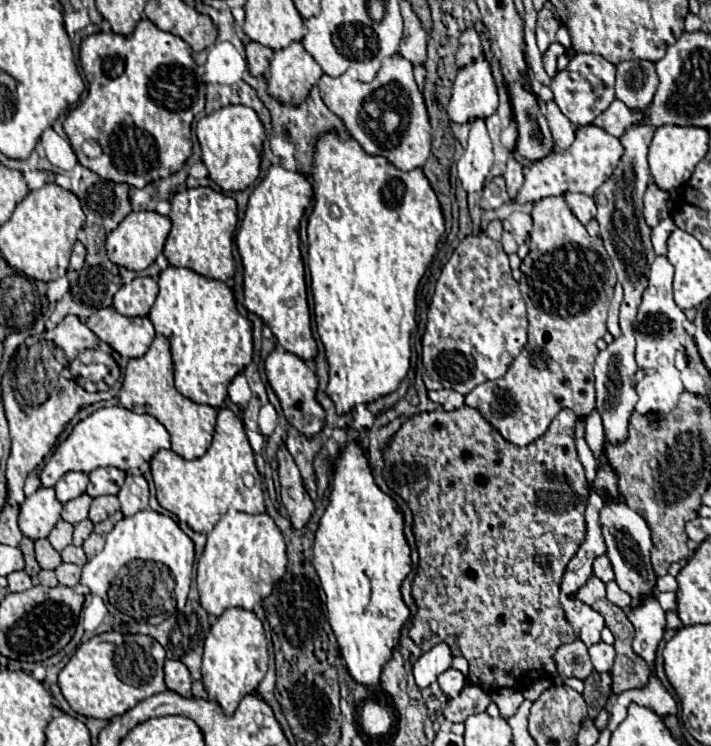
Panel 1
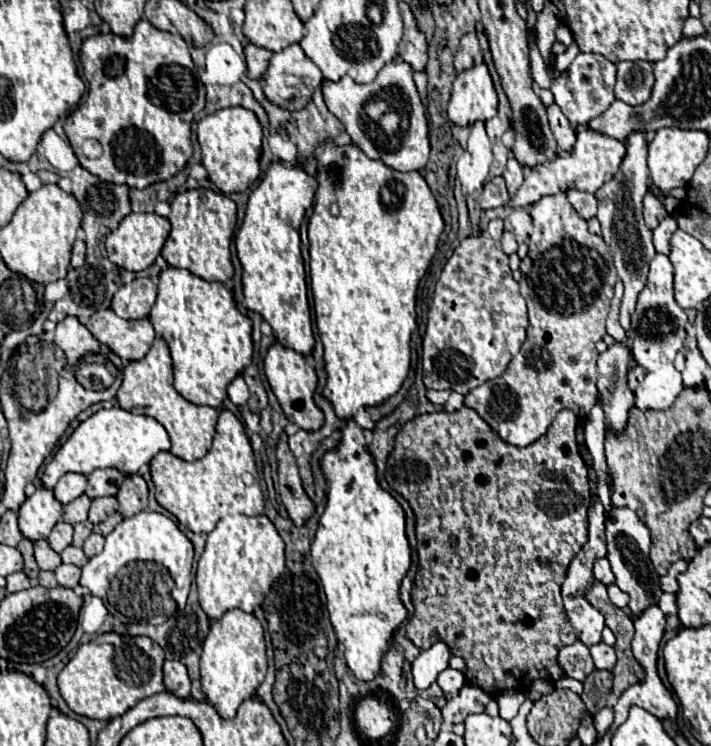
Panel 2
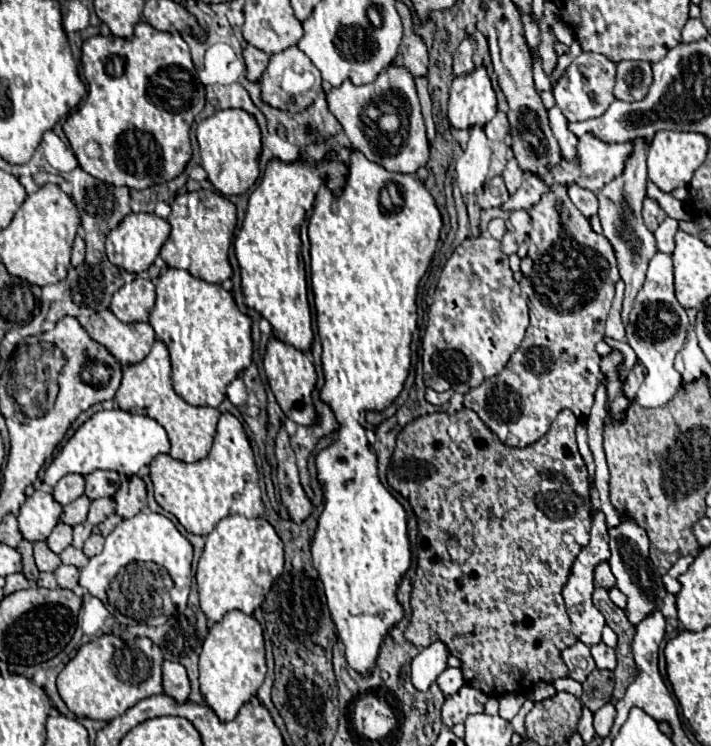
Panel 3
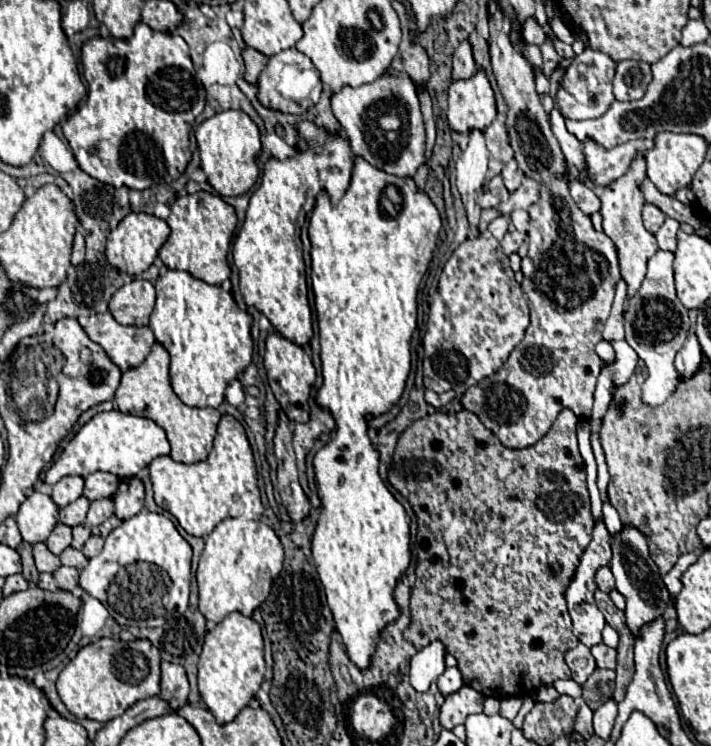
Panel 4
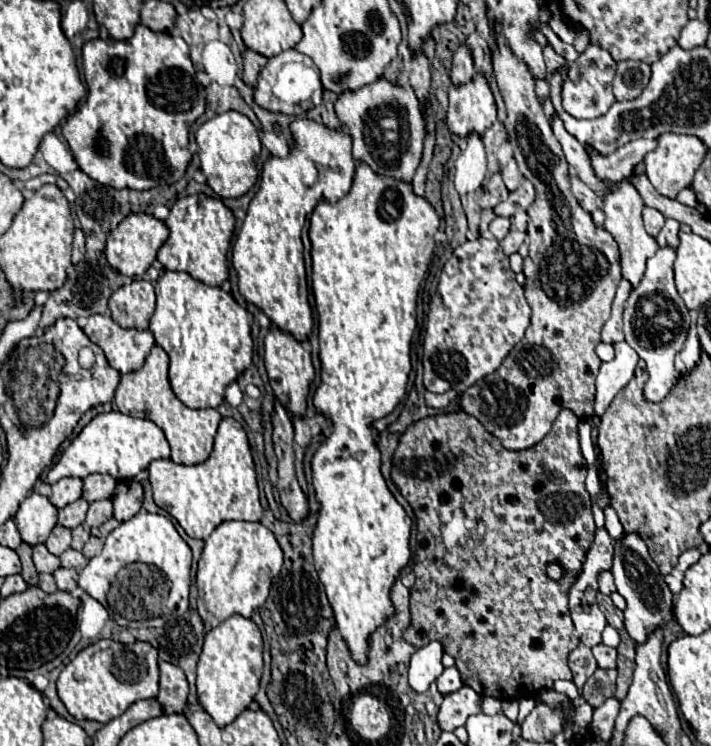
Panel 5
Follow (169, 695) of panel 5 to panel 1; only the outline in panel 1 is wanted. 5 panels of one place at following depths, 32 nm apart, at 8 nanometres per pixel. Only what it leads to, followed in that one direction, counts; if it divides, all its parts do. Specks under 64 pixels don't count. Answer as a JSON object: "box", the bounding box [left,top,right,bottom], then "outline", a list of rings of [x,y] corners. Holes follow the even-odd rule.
{"box":[164,660,190,696],"outline":[[[166,660],[164,664],[164,680],[168,690],[180,694],[180,696],[190,696],[190,672],[180,660]]]}

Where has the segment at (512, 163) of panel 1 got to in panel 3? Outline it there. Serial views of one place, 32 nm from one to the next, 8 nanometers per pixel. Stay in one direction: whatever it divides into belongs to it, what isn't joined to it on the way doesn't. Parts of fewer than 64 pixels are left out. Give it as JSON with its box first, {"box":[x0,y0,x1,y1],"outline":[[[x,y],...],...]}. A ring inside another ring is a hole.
{"box":[502,158,524,194],"outline":[[[512,158],[512,160],[508,160],[508,164],[506,164],[504,172],[502,172],[502,178],[504,178],[506,188],[508,188],[508,192],[510,192],[510,194],[514,194],[514,192],[518,190],[518,186],[522,184],[522,180],[524,180],[524,172],[520,170],[520,166],[516,164],[516,160],[514,160],[514,158]]]}

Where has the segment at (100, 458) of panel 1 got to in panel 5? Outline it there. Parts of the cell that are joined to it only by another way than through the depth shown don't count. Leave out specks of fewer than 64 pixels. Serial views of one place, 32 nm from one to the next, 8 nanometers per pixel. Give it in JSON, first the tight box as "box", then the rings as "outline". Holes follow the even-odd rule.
{"box":[46,412,170,484],"outline":[[[108,412],[98,414],[90,424],[84,426],[84,430],[62,452],[56,466],[50,468],[46,480],[48,484],[54,484],[66,476],[86,478],[90,474],[110,474],[114,480],[130,480],[158,458],[170,458],[170,446],[164,432],[154,422],[132,418],[122,412]]]}

